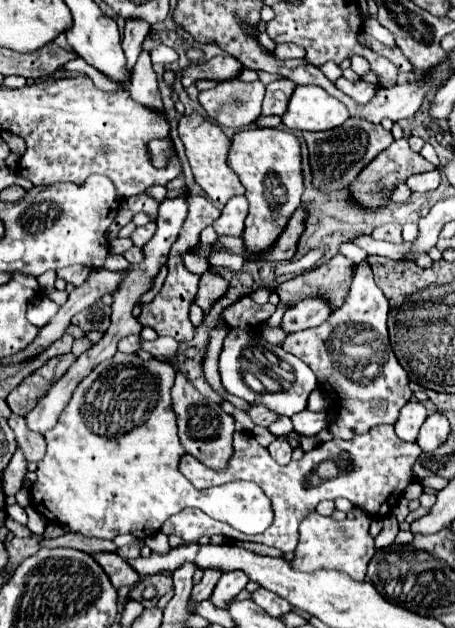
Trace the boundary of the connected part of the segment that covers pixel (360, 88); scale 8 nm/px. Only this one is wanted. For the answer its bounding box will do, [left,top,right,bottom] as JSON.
[334,77,378,105]

